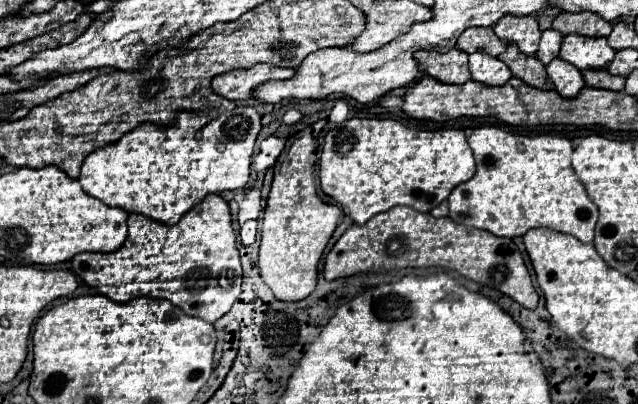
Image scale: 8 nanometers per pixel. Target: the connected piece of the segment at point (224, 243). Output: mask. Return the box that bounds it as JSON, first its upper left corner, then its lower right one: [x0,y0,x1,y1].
[71,194,241,322]

